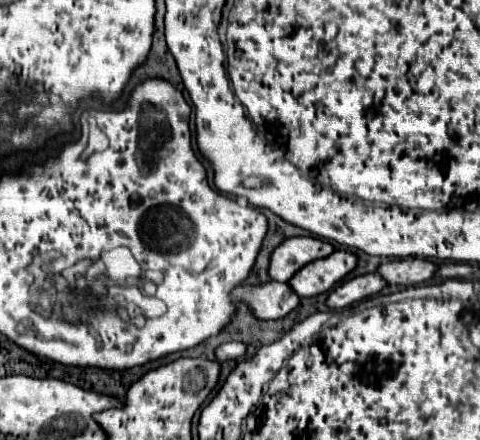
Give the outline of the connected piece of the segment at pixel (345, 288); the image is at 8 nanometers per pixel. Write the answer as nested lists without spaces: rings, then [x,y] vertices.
[[[368,273],[362,277],[354,277],[348,279],[344,283],[340,283],[326,299],[326,305],[330,309],[344,309],[356,301],[362,301],[366,297],[372,297],[376,293],[380,293],[384,289],[384,279],[378,277],[376,273]]]

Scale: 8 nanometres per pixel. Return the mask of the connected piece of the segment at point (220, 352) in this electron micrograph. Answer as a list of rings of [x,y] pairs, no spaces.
[[[222,343],[220,347],[216,347],[214,355],[218,361],[228,361],[228,359],[238,359],[246,353],[246,345],[244,343]]]

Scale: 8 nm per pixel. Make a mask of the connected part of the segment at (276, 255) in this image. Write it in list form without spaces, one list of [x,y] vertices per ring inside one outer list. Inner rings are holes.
[[[290,237],[272,251],[268,275],[274,281],[288,281],[300,267],[328,257],[332,251],[334,247],[328,241],[316,237]]]

